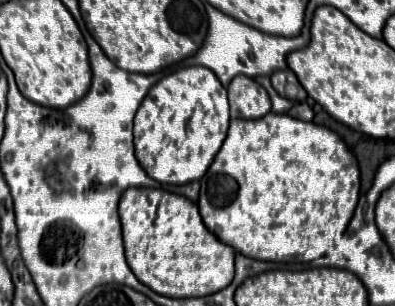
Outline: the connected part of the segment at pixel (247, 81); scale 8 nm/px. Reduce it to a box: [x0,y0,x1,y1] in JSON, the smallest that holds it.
[229,75,271,119]

